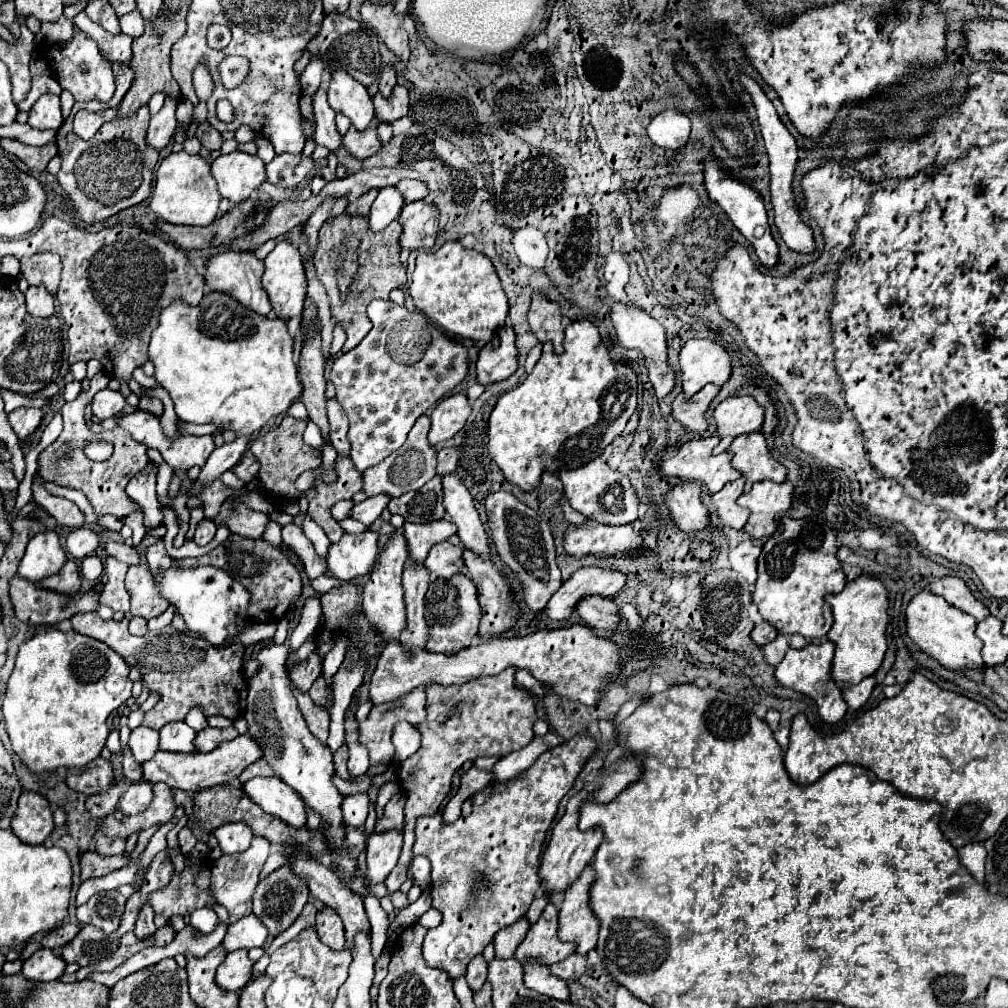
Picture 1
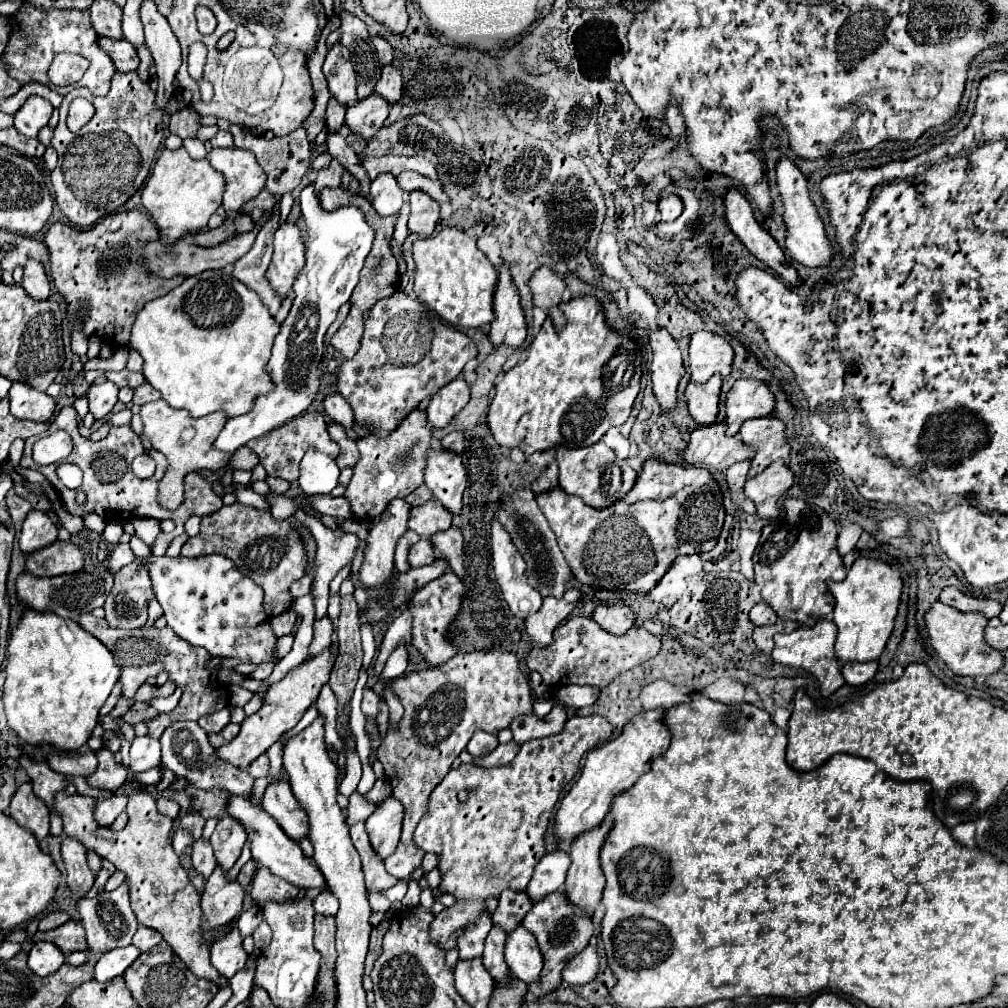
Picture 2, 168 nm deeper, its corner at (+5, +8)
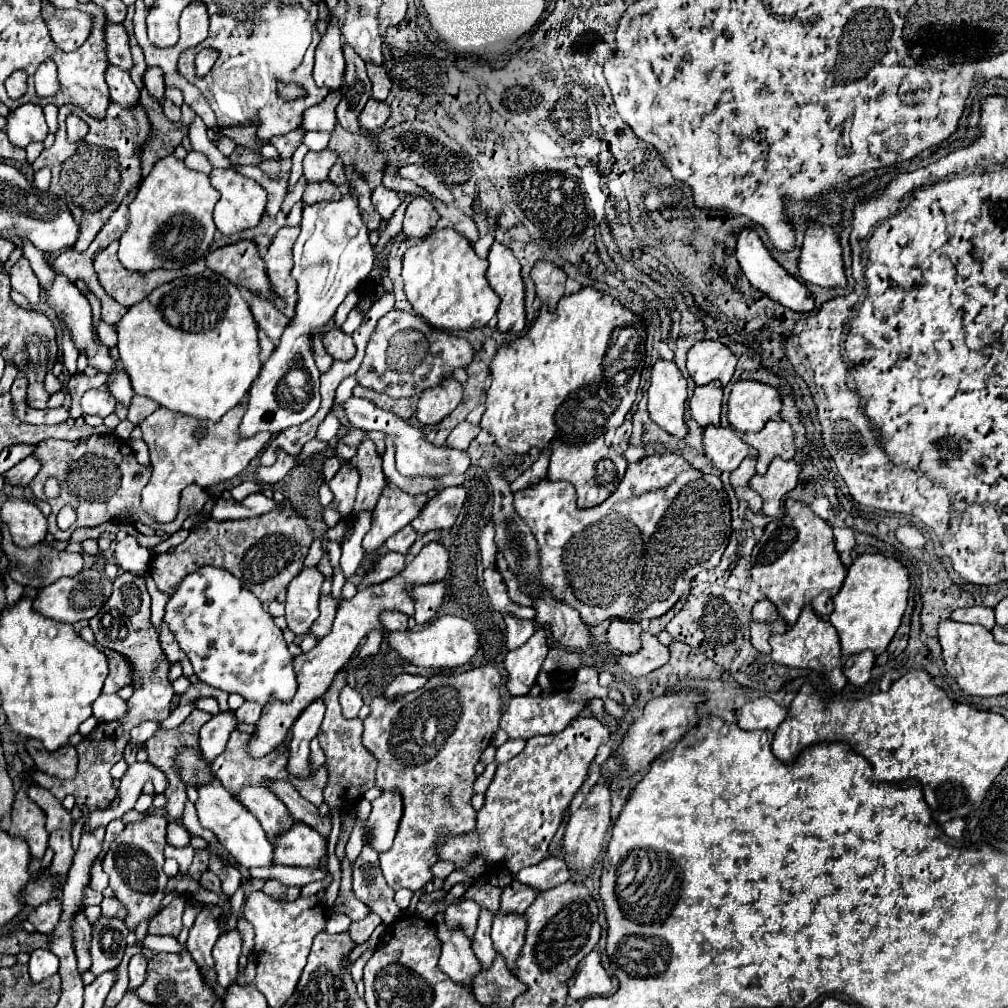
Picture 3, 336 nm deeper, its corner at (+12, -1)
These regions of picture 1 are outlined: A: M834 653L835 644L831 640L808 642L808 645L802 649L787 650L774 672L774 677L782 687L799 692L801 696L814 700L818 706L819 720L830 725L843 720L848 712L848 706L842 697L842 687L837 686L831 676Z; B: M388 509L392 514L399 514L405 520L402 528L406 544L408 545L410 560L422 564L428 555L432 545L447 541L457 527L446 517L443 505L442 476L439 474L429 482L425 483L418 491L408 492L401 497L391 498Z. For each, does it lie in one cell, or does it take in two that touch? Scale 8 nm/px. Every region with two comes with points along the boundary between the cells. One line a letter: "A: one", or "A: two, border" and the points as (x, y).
A: one
B: two, border (445, 517), (420, 523), (405, 522)

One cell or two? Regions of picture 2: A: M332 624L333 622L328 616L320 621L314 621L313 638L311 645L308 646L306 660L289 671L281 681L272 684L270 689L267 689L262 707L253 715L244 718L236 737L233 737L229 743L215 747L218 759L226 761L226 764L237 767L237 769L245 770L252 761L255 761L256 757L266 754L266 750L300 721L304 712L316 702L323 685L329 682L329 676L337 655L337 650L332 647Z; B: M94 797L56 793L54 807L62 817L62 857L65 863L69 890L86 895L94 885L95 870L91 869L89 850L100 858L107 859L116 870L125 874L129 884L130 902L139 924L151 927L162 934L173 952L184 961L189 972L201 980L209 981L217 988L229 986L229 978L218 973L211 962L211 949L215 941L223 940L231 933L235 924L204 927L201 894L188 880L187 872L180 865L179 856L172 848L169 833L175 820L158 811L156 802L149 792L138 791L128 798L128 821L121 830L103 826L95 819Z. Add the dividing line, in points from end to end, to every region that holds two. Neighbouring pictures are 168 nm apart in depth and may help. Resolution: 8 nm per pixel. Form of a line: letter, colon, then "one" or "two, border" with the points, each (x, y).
A: two, border (331, 647), (318, 653), (306, 660)
B: two, border (64, 835), (79, 840), (89, 849)

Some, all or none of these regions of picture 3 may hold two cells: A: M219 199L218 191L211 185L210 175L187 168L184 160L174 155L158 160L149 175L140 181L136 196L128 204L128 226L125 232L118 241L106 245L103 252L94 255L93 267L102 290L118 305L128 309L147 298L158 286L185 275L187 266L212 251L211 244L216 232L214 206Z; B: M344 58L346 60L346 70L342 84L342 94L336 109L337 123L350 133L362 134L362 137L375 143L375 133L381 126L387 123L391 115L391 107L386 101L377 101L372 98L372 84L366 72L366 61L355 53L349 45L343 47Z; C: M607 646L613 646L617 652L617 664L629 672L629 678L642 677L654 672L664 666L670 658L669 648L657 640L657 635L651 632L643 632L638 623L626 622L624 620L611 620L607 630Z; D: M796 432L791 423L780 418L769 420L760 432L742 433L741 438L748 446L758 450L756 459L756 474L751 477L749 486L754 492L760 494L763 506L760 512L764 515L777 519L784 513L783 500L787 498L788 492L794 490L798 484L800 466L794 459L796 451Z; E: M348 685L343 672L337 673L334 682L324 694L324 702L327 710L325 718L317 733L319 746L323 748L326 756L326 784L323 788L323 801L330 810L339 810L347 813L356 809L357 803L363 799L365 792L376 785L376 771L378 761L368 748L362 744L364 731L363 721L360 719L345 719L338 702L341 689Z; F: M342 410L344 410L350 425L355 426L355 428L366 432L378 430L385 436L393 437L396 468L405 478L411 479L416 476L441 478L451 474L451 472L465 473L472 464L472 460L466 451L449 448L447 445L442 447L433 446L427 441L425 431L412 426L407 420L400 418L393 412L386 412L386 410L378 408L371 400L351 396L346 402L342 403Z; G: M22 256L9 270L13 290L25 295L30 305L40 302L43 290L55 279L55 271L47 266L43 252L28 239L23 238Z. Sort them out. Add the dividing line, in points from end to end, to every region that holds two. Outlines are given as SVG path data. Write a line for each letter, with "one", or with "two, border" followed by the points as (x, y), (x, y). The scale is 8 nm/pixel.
A: two, border (118, 241), (116, 256), (131, 271), (148, 272), (157, 268), (170, 270), (185, 267)
B: two, border (371, 98), (364, 104), (358, 120), (374, 133)
C: two, border (643, 632), (640, 635), (640, 649), (635, 653), (619, 655)
D: two, border (793, 458), (785, 459), (777, 455), (768, 464), (767, 469), (763, 473), (756, 473)
E: one
F: one
G: two, border (22, 256), (29, 262), (30, 268), (43, 289)

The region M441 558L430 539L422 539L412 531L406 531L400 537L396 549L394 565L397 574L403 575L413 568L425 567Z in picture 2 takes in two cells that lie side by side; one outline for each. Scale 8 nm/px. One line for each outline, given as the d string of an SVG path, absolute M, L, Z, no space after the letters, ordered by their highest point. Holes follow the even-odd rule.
M406 531L402 537L400 537L396 549L395 549L395 559L394 565L397 574L403 575L407 571L413 569L413 565L409 563L409 551L412 548L412 545L416 544L417 541L420 541L419 536L412 531Z
M420 538L420 541L412 545L409 551L409 563L413 565L413 568L425 567L425 565L434 563L438 558L441 558L441 553L436 552L430 539Z

